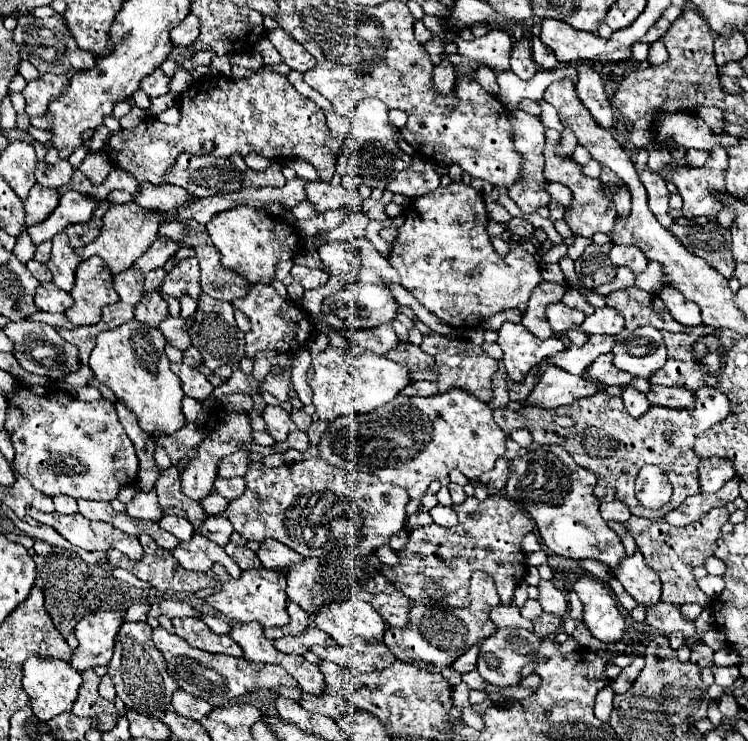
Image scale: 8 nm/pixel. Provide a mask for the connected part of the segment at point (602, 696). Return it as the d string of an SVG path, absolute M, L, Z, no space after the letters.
M606 686L604 690L600 690L600 694L596 696L596 706L594 706L594 714L596 718L600 718L602 722L608 722L610 720L610 714L612 714L612 700L614 700L614 694L612 694L612 688Z

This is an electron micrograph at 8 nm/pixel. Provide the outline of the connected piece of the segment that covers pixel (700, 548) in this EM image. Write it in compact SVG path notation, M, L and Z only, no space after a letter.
M713 508L712 512L701 517L700 522L689 524L684 528L670 526L668 522L664 522L664 518L644 520L640 516L632 516L628 522L624 522L626 530L632 534L632 538L636 540L636 546L644 554L644 560L648 562L648 566L658 572L662 580L662 600L666 604L674 604L674 606L700 604L702 608L712 606L712 598L700 590L700 586L692 576L692 570L694 566L706 564L706 558L714 556L718 532L728 522L728 518L730 518L730 512L726 508Z

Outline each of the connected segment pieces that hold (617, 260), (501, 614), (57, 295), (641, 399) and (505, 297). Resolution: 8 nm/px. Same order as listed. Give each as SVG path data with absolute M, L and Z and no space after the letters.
M614 244L608 256L610 256L614 266L628 266L630 270L636 270L636 274L644 272L646 264L648 264L644 252L638 246L632 246L632 244L628 244L628 246Z
M502 604L494 606L490 610L490 618L496 624L496 628L512 626L512 628L528 628L528 630L532 630L532 622L522 618L520 610L514 604L510 604L510 606L502 606Z
M47 282L38 286L36 296L34 296L34 304L42 312L62 314L74 304L74 298L70 298L68 292L60 290L53 282Z
M622 386L622 400L624 400L624 406L626 406L628 414L634 416L634 418L642 416L648 410L648 406L650 406L650 402L646 400L646 396L640 394L632 386Z
M452 182L448 186L440 186L434 192L428 192L420 198L414 198L410 208L406 210L406 222L398 228L398 238L390 248L388 262L398 270L400 284L430 312L434 312L440 320L450 326L466 328L476 326L492 314L508 308L516 308L520 312L526 310L528 298L532 290L544 282L540 272L540 262L534 254L526 252L520 242L512 242L508 254L498 254L488 236L488 216L484 208L482 196L464 182Z

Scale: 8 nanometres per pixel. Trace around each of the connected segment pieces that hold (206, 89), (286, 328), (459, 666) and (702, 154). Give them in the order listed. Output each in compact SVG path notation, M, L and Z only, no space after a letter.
M260 70L256 76L246 78L246 80L232 80L232 78L228 80L226 76L216 76L216 78L208 78L208 80L192 84L180 98L178 124L170 126L170 124L164 124L158 118L150 116L132 130L112 132L106 140L106 148L102 150L102 154L112 162L112 166L130 172L138 182L150 182L150 184L158 186L158 184L164 184L164 178L176 164L176 158L180 152L190 152L194 156L202 156L204 154L202 144L206 140L210 140L214 144L212 156L218 156L218 158L230 158L232 154L246 156L250 152L262 154L266 158L278 158L278 160L280 158L302 158L318 170L318 176L324 182L328 182L336 170L334 168L336 156L334 156L332 148L328 146L330 130L326 124L324 110L318 108L310 98L298 94L292 88L292 84L286 80L286 76L268 72L268 70Z
M254 284L248 288L244 298L232 302L234 308L242 310L250 318L251 328L246 334L246 356L252 358L258 350L275 350L278 353L294 353L301 346L301 341L307 339L307 332L313 327L310 324L308 313L290 300L280 298L270 284Z
M476 642L468 652L464 652L464 654L452 664L452 668L454 668L456 672L460 672L460 674L464 674L464 672L472 672L472 670L476 668L478 650L480 650L480 642Z
M688 150L686 152L686 158L688 158L690 166L704 166L708 156L710 156L708 150Z

